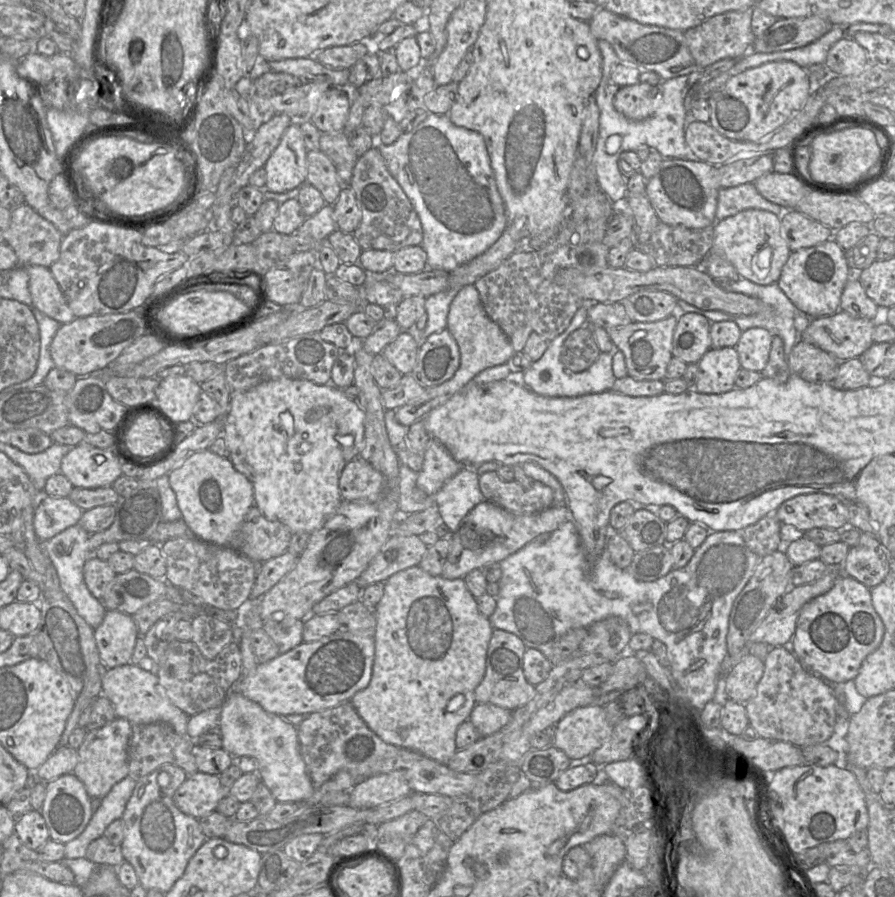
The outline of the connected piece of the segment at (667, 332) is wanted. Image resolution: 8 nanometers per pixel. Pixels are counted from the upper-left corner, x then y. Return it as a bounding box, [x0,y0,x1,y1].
[604,315,678,381]

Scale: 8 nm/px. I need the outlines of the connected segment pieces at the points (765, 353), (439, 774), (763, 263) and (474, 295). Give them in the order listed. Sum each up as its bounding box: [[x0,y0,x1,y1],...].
[[735,328,773,372],[297,702,477,797],[710,209,792,285],[395,284,515,428]]

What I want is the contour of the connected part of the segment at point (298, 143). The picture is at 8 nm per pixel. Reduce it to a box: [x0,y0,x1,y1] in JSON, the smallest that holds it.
[264,120,307,193]

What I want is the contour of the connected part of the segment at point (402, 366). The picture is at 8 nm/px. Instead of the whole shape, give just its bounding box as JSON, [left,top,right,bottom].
[382,330,419,375]

